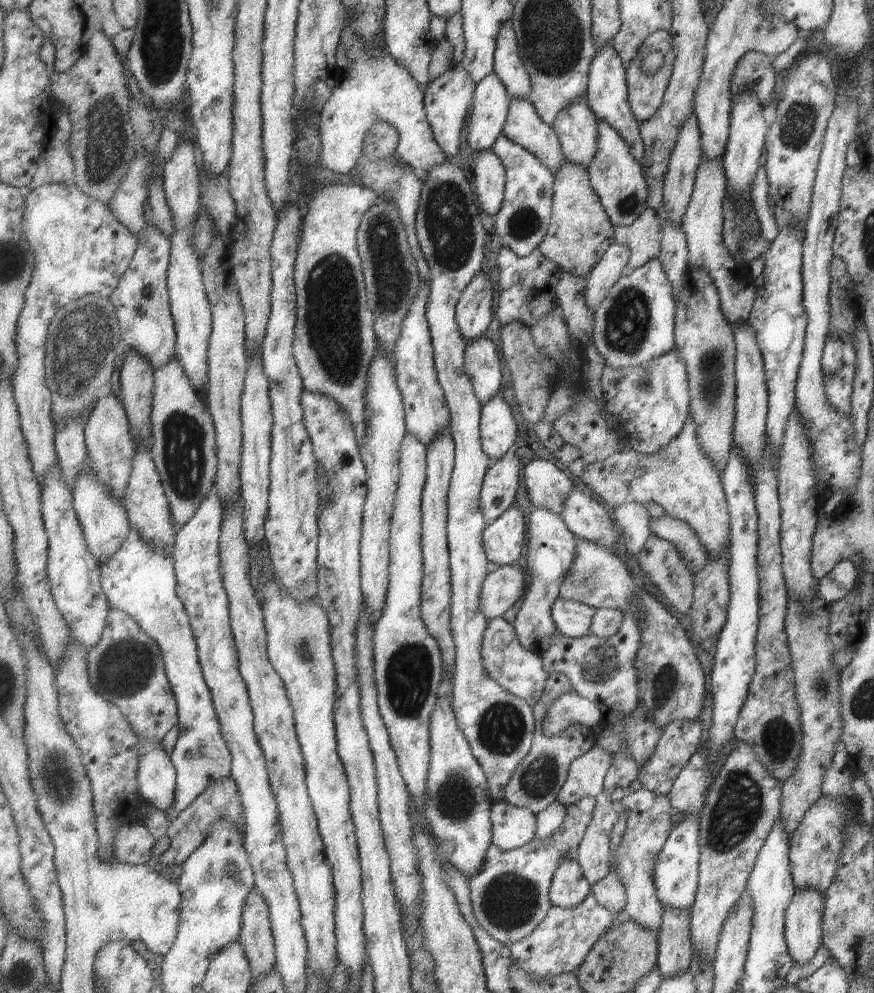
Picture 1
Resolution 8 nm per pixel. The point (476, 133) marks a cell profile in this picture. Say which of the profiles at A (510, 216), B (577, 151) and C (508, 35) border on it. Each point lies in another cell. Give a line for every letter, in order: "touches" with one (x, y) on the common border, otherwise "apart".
A: touches (496, 139)
B: apart
C: touches (503, 84)

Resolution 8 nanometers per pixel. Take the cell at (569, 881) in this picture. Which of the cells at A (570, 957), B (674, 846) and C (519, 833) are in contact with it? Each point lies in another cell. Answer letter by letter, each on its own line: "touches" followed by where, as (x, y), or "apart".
A: touches (571, 907)
B: apart
C: apart

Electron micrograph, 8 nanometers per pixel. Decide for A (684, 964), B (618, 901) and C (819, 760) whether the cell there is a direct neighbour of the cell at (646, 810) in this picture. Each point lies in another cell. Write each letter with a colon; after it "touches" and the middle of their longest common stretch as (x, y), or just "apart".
A: touches (662, 921)
B: touches (623, 884)
C: apart

